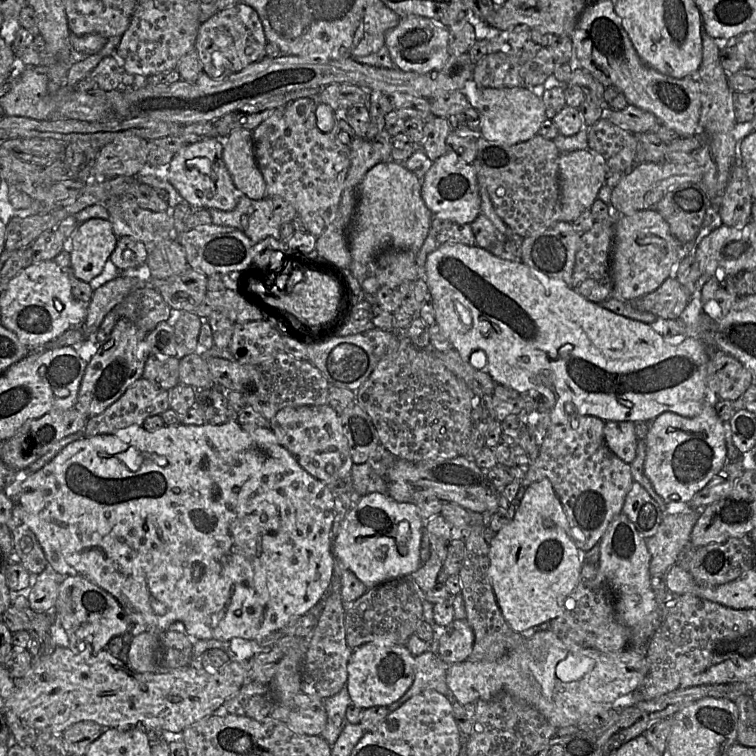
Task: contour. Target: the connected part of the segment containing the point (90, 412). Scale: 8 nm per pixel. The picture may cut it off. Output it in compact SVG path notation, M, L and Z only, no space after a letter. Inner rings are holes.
M119 319L109 339L100 345L88 362L73 408L88 418L98 415L117 401L135 381L143 377L145 363L151 355L146 340L147 334L130 320Z

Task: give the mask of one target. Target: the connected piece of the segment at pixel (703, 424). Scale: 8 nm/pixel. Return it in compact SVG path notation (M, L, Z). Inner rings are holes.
M707 403L694 417L684 417L672 412L662 413L655 418L654 424L649 428L645 439L644 474L665 503L689 503L693 496L728 463L724 423L717 416L714 404Z

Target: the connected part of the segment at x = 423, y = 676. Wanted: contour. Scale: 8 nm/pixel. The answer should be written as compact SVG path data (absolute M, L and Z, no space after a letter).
M426 651L414 658L414 680L410 688L397 701L388 706L391 711L400 707L413 695L426 689L433 689L448 699L453 699L453 694L446 681L447 665L437 654Z

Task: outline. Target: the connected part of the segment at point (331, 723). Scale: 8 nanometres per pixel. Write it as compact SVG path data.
M346 685L337 694L324 700L327 723L320 736L331 746L348 723L346 710L350 704L352 701Z

